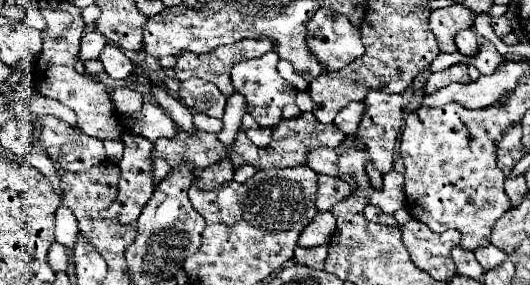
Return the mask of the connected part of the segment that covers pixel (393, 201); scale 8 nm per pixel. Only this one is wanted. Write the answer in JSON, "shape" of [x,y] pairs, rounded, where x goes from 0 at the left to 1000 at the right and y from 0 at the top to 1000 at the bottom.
{"shape":[[[742,600],[742,614],[723,621],[723,663],[700,677],[700,712],[711,719],[723,747],[745,747],[749,733],[764,726],[760,691],[760,614]]]}

